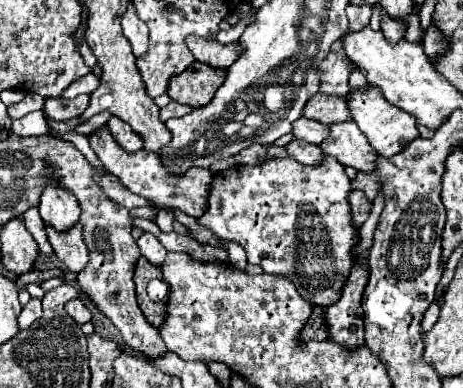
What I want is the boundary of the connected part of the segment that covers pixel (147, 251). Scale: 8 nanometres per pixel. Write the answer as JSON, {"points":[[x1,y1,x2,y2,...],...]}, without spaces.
{"points":[[145,232,139,240,137,240,139,248,141,248,141,254,155,266,161,266,163,260,165,260,165,254,167,250,163,248,163,244,157,240,157,236,153,236,151,232]]}

